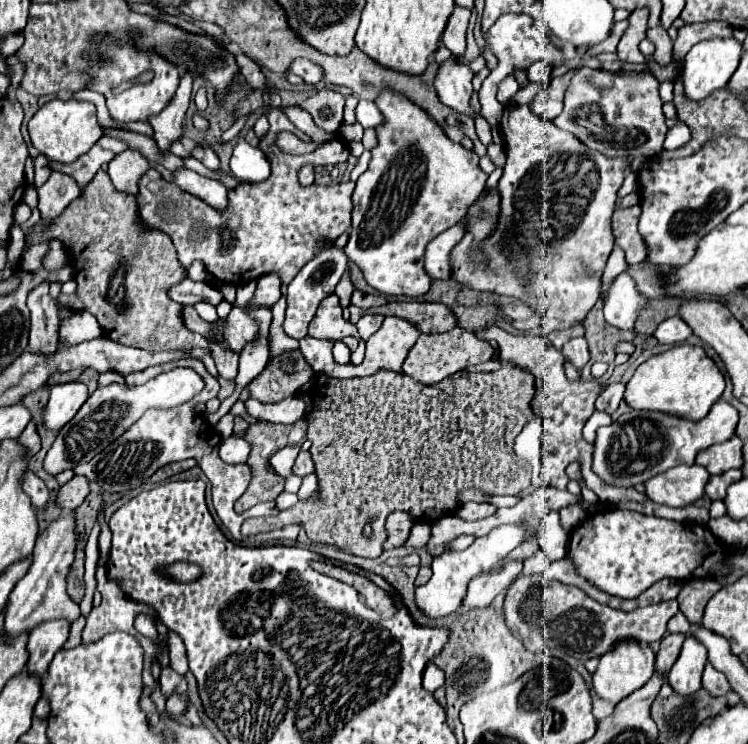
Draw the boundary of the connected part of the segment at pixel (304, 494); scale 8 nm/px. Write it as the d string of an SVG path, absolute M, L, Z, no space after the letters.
M312 473L312 475L306 475L304 477L304 481L302 481L302 487L300 487L300 491L298 491L298 499L300 501L306 501L306 499L316 499L316 495L318 495L318 479L316 479L316 475Z

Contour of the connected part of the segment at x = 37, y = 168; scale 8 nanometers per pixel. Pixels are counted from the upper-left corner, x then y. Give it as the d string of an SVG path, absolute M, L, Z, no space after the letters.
M36 155L34 157L34 185L42 187L42 183L48 179L50 175L50 167L48 167L48 159L44 155Z

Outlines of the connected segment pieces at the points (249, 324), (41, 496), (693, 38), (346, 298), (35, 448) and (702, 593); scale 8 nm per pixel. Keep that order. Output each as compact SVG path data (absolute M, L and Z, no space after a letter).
M232 307L230 315L224 321L224 339L228 347L240 355L246 345L258 341L258 321L246 315L242 309Z
M28 471L26 477L24 477L24 483L22 483L22 489L32 499L32 505L38 511L44 511L46 509L46 503L50 499L50 491L48 491L48 487L44 485L44 481L40 477L36 477L32 471Z
M704 21L704 23L684 25L674 41L674 47L672 47L672 57L678 63L676 69L680 71L682 59L686 57L686 53L690 51L692 45L696 45L712 35L732 35L732 27L728 23L722 23L722 21Z
M346 271L346 273L344 273L344 279L342 279L342 281L338 283L338 287L336 287L336 295L338 295L338 299L340 299L340 303L342 303L344 309L350 305L352 291L354 291L354 287L352 287L352 281L350 281L350 273Z
M30 421L28 427L22 431L22 435L18 437L18 441L28 449L28 455L34 455L40 451L40 435L36 431L36 423Z
M692 579L682 585L676 601L680 603L680 611L686 615L692 629L700 625L708 599L712 595L716 595L720 591L720 587L722 585L714 579Z

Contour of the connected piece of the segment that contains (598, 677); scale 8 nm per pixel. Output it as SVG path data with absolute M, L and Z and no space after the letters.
M634 641L618 643L618 647L606 651L606 655L600 657L598 669L592 675L594 691L604 701L610 701L612 705L616 705L636 689L644 687L646 681L652 677L652 673L654 673L654 651L650 649L648 643L634 643Z

